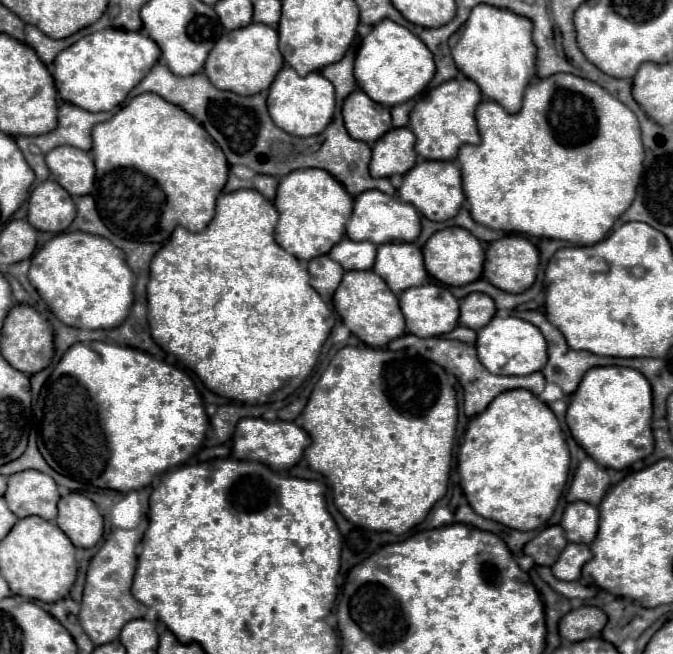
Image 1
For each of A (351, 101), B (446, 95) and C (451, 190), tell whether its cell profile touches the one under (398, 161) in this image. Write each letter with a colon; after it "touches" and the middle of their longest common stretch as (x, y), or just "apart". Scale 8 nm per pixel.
A: touches (381, 135)
B: touches (414, 141)
C: touches (410, 168)

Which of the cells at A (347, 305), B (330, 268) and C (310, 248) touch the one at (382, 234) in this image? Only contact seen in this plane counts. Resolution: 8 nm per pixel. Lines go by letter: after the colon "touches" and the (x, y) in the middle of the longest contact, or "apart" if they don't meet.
A: apart
B: apart
C: touches (349, 217)

